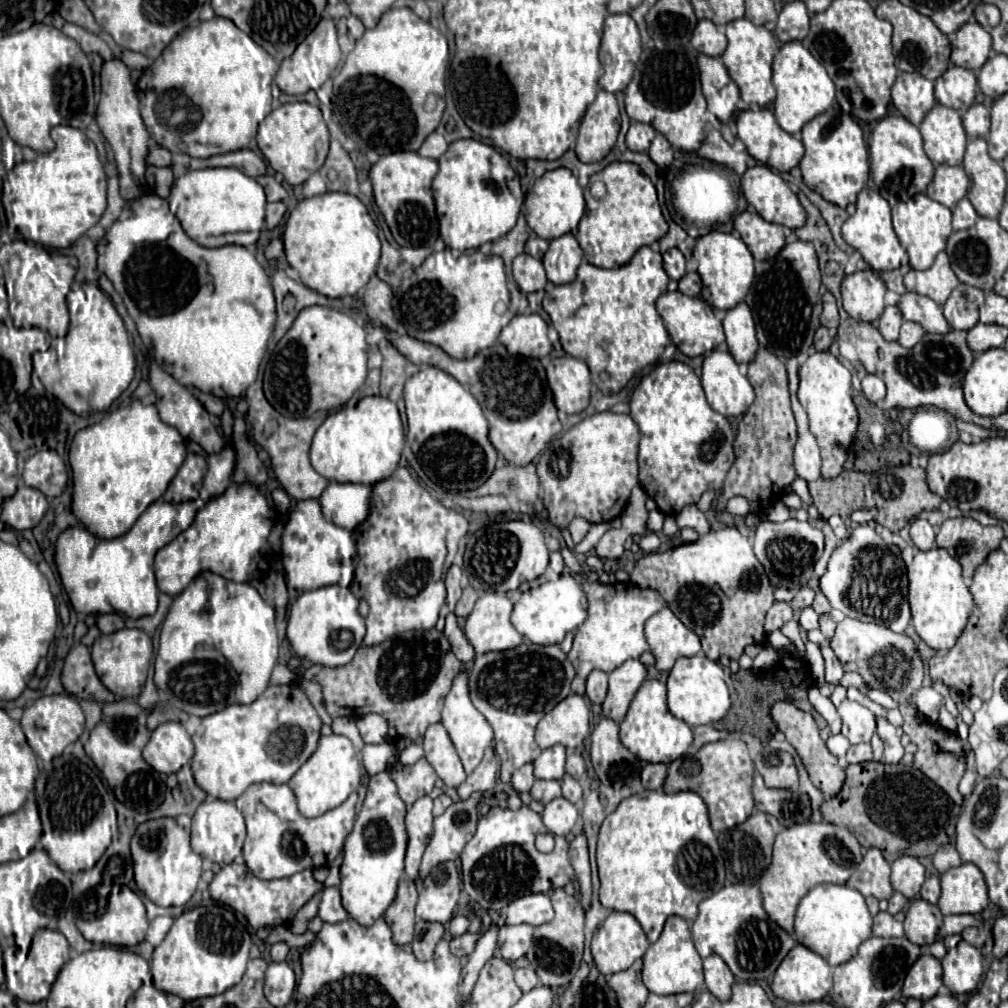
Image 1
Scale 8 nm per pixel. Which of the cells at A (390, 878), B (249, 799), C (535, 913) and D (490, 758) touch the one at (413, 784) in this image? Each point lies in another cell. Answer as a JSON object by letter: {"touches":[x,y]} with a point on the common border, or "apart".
{"A":{"touches":[398,792]},"B":"apart","C":"apart","D":"apart"}

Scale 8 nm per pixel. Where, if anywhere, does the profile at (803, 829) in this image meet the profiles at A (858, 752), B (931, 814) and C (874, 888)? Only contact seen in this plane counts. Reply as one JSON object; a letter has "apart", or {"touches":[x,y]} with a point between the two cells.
{"A":"apart","B":{"touches":[850,831]},"C":{"touches":[855,867]}}

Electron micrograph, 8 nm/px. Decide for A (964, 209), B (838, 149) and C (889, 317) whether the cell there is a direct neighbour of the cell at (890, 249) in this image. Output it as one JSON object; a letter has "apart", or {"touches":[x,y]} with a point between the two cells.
{"A":"apart","B":{"touches":[859,193]},"C":"apart"}

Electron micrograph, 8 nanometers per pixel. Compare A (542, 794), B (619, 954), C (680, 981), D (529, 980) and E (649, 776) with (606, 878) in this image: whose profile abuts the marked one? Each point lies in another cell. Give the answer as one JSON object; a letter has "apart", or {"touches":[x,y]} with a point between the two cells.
{"A":"apart","B":{"touches":[636,921]},"C":{"touches":[664,924]},"D":"apart","E":{"touches":[653,789]}}

